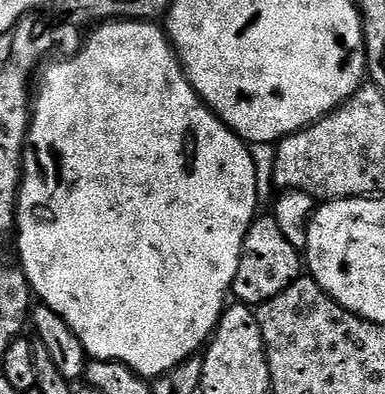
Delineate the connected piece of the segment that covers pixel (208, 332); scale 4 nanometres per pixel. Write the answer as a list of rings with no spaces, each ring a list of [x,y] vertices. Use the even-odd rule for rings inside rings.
[[[122,18],[100,23],[92,31],[96,32],[84,39],[83,47],[75,55],[48,63],[42,69],[33,96],[27,147],[23,150],[23,183],[19,185],[17,205],[17,260],[31,284],[32,293],[65,318],[73,334],[81,338],[81,346],[85,346],[88,357],[116,360],[144,378],[156,378],[173,370],[179,363],[194,357],[210,341],[228,303],[233,278],[237,278],[241,246],[252,220],[256,219],[255,207],[259,204],[259,172],[251,157],[252,149],[226,128],[193,90],[166,31],[157,25]]]

